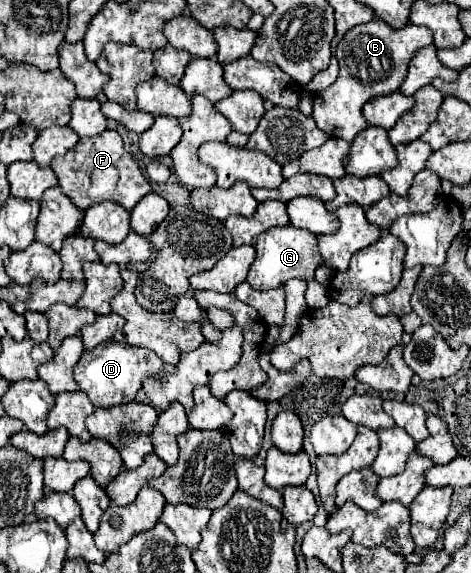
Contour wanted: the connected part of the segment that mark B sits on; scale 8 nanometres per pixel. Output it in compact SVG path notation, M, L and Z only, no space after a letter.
M374 18L366 24L358 24L350 28L336 48L336 58L340 62L338 80L326 90L314 94L312 116L318 128L324 130L328 136L336 136L346 142L352 142L358 132L368 128L362 116L362 106L376 96L386 96L396 92L406 78L408 62L412 60L414 52L430 44L432 44L430 30L416 24L406 24L404 28L394 30L386 22Z

